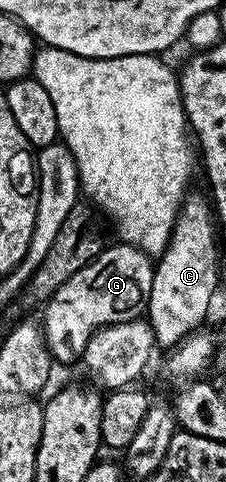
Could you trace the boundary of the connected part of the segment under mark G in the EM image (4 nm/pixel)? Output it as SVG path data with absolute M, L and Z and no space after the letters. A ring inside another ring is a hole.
M113 243L113 246L98 253L96 259L87 263L59 291L55 291L49 298L45 309L45 321L43 328L45 331L45 342L49 348L49 354L54 362L69 365L72 361L80 362L85 355L85 348L93 334L98 329L104 329L107 325L118 325L124 321L136 321L149 308L149 296L151 295L151 283L153 282L154 262L149 262L150 254L144 249L137 249L133 245L124 243Z

